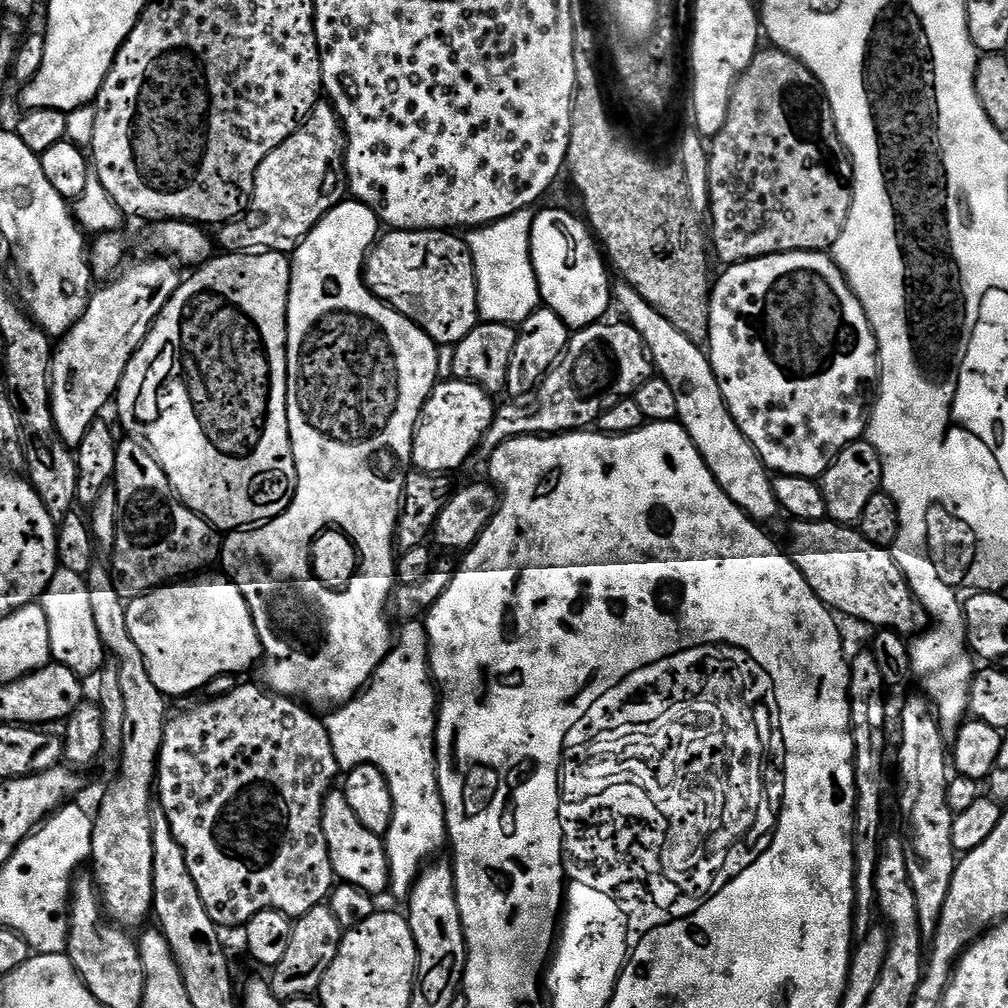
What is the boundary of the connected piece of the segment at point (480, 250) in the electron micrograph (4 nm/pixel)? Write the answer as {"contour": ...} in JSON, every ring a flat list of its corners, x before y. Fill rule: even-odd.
{"contour":[[523,208,483,228,467,233,468,249,476,267,481,321,519,326,541,307,540,287,532,265,532,208]]}

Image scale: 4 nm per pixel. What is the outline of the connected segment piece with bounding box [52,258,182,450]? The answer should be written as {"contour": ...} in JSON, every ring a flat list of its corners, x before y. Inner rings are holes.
{"contour":[[156,259,160,260,129,263,119,275,105,283,108,284,105,288,97,287,80,321,55,345,52,413,59,443,70,450,75,450,82,438,86,438,86,430,101,419,100,411,113,403,122,374,126,374,126,366,130,366,130,358,134,358,152,323,181,286,181,269,171,259]]}

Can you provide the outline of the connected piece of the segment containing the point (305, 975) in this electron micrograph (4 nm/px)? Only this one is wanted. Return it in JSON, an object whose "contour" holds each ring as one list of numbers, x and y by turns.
{"contour":[[327,903,314,906,314,910,299,916,293,923,286,955,283,956,282,962,278,962,276,968,271,969,270,983,273,994,283,1002,295,1000,297,996,319,993,322,978,326,970,330,970,330,962,334,962,338,954,341,935,338,918,334,918,334,910]]}

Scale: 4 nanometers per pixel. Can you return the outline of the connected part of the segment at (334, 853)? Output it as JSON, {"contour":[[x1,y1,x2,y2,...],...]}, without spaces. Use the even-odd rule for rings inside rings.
{"contour":[[333,790,324,799,322,834,326,834,326,846,337,881,354,886,373,898,380,898,383,892,389,891,390,866,383,839,370,834,370,830,366,830,366,826,358,822,358,817,350,802,346,802,343,791]]}

